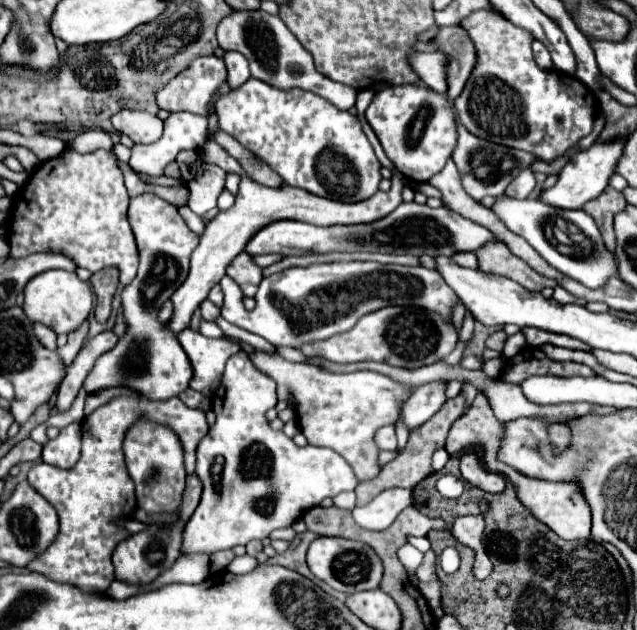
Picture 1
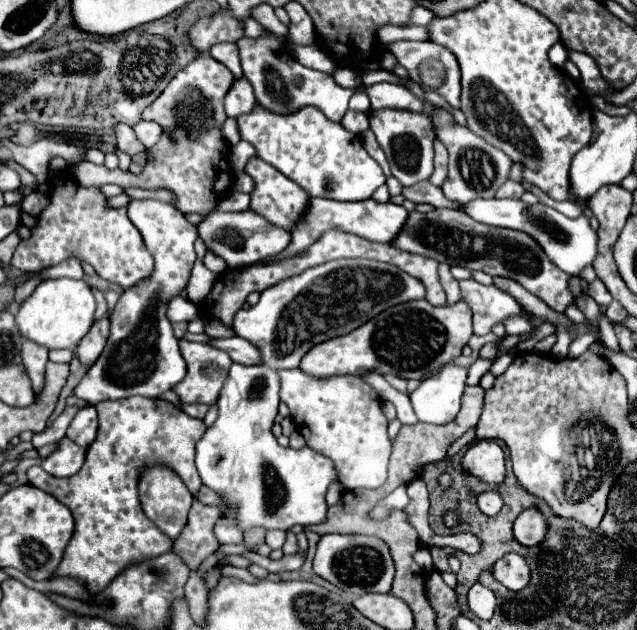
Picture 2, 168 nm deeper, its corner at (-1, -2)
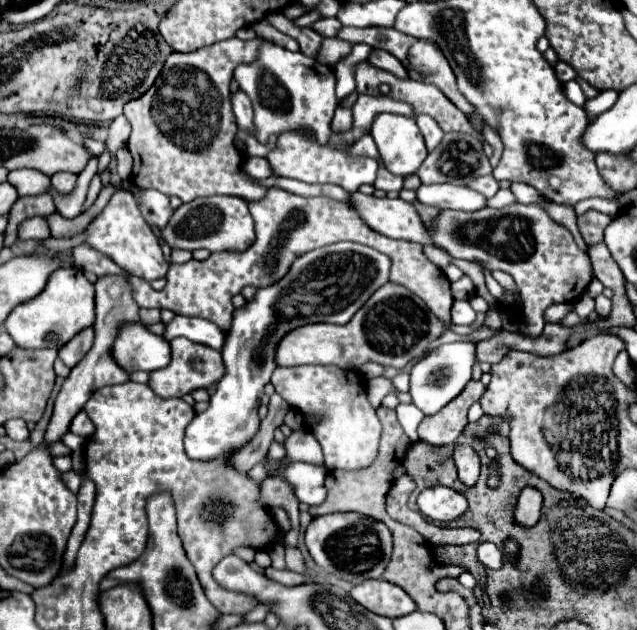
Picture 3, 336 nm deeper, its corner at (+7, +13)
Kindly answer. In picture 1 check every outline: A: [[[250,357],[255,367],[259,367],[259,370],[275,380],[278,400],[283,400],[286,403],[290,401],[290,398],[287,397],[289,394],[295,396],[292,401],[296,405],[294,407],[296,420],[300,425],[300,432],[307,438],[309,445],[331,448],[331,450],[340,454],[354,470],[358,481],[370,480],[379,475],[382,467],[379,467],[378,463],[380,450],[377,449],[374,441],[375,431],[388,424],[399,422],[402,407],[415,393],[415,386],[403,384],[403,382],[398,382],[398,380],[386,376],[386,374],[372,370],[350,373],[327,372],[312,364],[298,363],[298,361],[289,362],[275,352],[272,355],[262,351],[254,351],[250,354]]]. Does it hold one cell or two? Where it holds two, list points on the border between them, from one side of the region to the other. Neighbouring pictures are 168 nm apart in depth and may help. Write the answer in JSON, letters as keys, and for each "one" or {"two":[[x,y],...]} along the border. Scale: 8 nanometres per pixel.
{"A":"one"}

